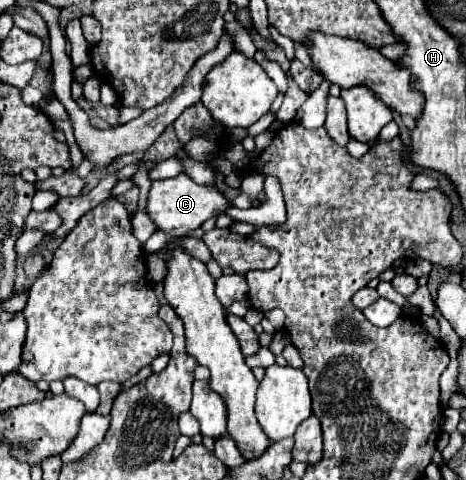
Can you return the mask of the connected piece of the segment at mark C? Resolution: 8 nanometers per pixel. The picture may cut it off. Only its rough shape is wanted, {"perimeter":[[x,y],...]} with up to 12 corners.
{"perimeter":[[186,174],[152,182],[146,214],[182,238],[230,206]]}

